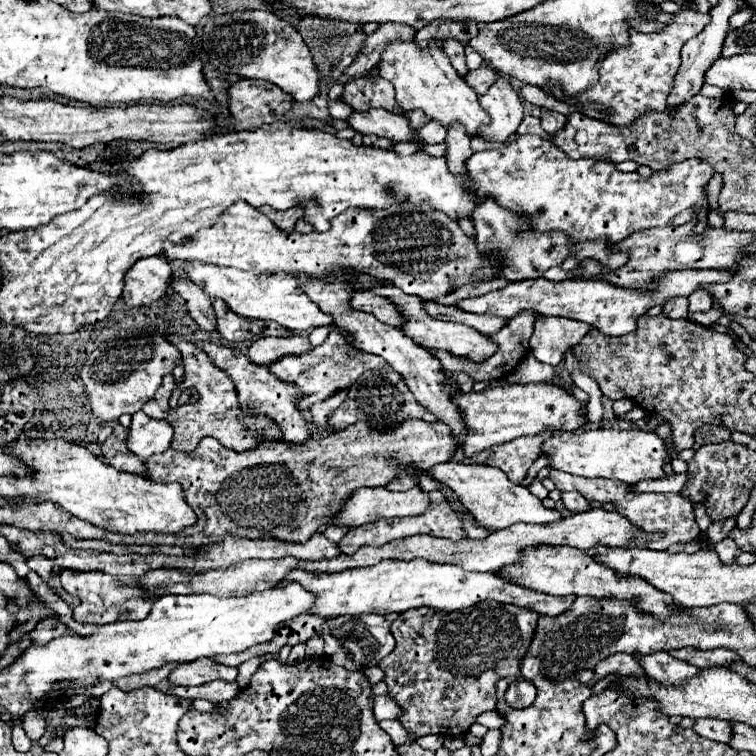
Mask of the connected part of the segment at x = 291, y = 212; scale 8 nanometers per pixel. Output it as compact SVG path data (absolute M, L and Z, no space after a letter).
M290 207L286 211L274 211L270 209L270 221L276 223L276 227L280 227L282 231L292 231L296 221L302 217L300 207Z

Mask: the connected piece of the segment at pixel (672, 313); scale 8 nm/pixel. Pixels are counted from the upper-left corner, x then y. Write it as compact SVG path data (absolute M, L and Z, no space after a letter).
M672 297L668 303L662 305L662 313L670 319L684 319L688 317L688 299L686 297Z

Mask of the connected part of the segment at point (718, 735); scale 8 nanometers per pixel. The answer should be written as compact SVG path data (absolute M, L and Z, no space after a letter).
M696 719L694 731L718 743L730 743L732 739L732 723L724 723L720 719L700 719L700 721Z

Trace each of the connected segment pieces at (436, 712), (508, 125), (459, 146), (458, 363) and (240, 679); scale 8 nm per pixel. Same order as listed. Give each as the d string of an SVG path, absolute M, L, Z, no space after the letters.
M476 603L464 611L432 611L432 607L420 607L412 611L404 611L392 623L392 635L396 639L394 651L380 661L380 669L384 671L384 683L388 685L388 697L394 699L402 707L402 715L398 721L404 725L412 739L424 735L442 735L442 737L458 737L466 735L468 727L476 721L476 717L484 711L492 711L496 703L496 687L494 683L502 677L514 677L506 691L506 703L512 709L524 709L532 705L536 699L536 687L524 681L520 675L520 657L530 647L538 613L504 603Z
M500 75L498 83L492 85L488 93L482 95L478 101L482 109L490 115L490 123L482 125L476 131L478 137L482 137L484 141L502 143L512 133L516 133L520 121L524 119L524 107L518 93L512 89L508 77Z
M452 123L452 127L448 127L448 135L446 135L446 161L448 161L448 169L452 171L452 175L460 175L464 179L464 175L468 175L466 169L466 161L468 157L474 153L470 147L470 135L466 131L466 127L462 123Z
M520 313L508 321L508 327L496 333L498 351L484 363L468 363L468 359L452 359L452 355L440 355L440 363L446 371L464 371L474 381L490 381L510 375L528 353L528 339L534 331L536 315Z
M267 653L263 656L257 656L248 661L245 661L240 666L238 666L239 674L236 681L241 689L247 687L250 684L250 679L252 678L252 675L254 675L261 663L269 660L270 657L273 659L277 659L277 655L269 656L269 653Z

